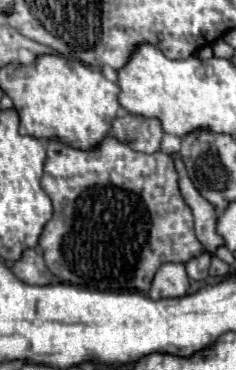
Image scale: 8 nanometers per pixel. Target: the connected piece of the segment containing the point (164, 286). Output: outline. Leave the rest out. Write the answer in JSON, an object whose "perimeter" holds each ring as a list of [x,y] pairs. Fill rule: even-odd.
{"perimeter":[[[162,264],[152,280],[150,298],[176,298],[188,292],[188,274],[184,264]]]}

